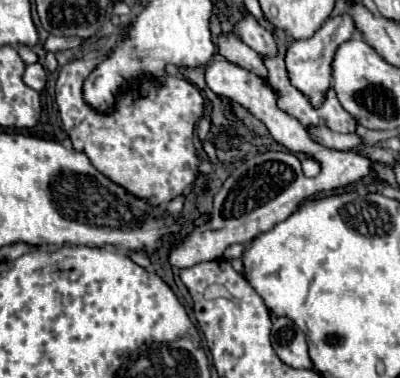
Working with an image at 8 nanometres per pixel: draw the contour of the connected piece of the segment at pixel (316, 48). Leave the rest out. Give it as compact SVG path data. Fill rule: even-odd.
M339 16L339 18L331 18L327 20L313 38L309 40L297 40L289 46L287 54L285 54L285 66L287 66L287 76L289 82L309 98L313 108L319 108L325 102L325 94L331 86L331 58L337 50L339 44L343 44L345 40L351 38L351 34L355 34L355 24L351 22L351 16Z

